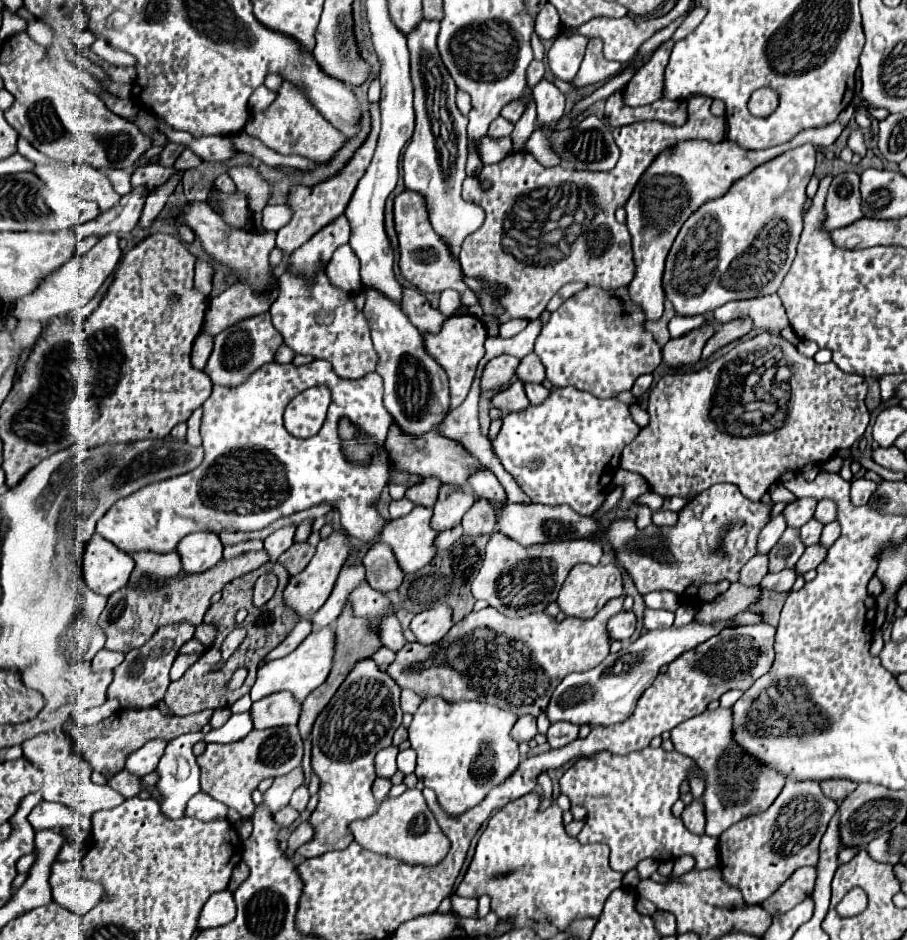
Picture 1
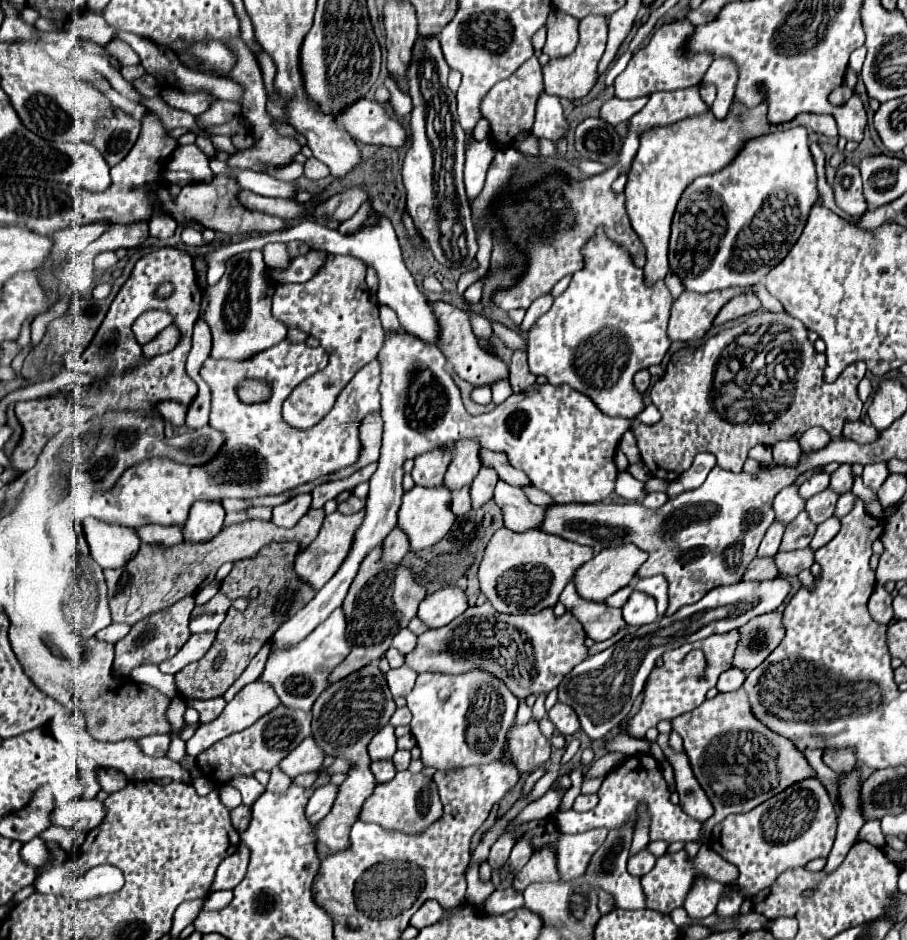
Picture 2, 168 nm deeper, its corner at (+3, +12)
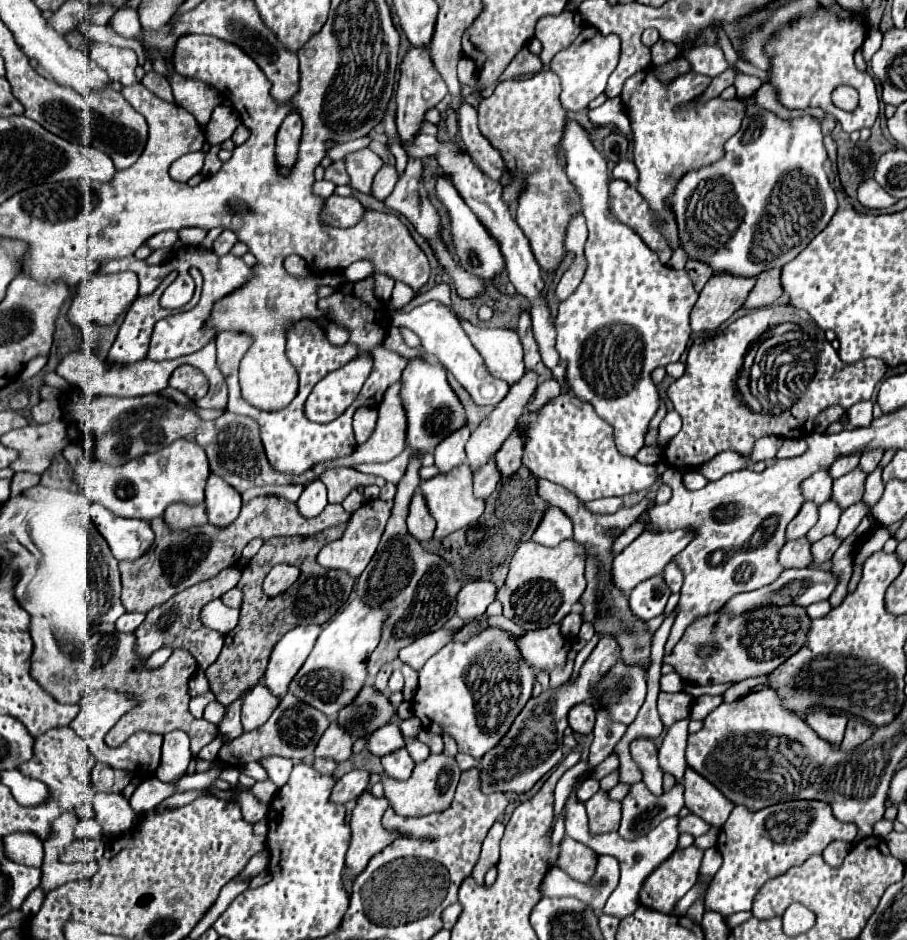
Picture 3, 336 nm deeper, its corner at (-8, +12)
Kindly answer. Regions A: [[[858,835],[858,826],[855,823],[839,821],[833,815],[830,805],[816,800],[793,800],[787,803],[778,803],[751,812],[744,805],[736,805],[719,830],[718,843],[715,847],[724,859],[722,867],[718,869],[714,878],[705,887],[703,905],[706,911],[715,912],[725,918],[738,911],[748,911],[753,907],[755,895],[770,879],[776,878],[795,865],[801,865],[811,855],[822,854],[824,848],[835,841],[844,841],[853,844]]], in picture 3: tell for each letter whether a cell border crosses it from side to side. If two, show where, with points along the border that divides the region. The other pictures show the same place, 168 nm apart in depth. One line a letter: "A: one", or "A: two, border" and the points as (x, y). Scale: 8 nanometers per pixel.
A: one

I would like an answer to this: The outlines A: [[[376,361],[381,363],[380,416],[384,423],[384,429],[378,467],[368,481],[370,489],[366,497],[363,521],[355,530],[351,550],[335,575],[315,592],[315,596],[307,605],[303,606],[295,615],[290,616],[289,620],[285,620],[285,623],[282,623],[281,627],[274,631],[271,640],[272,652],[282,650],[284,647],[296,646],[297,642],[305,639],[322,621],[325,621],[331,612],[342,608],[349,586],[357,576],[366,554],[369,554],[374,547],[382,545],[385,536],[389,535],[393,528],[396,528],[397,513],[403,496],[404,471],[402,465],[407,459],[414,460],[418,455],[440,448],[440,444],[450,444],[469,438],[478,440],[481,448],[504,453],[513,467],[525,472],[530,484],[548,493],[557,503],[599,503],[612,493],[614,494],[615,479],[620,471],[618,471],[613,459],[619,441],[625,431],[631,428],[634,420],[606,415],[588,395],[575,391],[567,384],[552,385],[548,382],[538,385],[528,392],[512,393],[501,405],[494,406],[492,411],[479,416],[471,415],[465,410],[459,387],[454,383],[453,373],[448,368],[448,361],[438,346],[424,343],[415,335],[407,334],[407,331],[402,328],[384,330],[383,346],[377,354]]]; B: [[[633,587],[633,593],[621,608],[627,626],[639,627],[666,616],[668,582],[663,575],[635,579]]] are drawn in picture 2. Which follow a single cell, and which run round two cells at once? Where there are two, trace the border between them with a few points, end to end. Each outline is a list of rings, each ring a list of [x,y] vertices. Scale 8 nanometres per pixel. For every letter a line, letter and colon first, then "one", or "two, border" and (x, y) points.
A: one
B: two, border (634, 590), (645, 592), (654, 600), (658, 617)

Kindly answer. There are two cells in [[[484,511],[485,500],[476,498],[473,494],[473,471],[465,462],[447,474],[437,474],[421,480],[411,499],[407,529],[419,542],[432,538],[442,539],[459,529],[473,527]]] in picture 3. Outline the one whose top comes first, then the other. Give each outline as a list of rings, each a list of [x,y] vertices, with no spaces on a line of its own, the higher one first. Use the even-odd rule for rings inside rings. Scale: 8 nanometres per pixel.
[[[467,462],[461,463],[461,466],[447,474],[437,474],[430,479],[421,480],[419,488],[421,494],[424,494],[429,514],[436,520],[433,538],[442,539],[459,529],[473,527],[485,511],[485,500],[476,498],[473,494],[473,471]]]
[[[416,488],[409,506],[407,518],[408,532],[413,535],[413,538],[416,538],[417,541],[423,542],[424,540],[433,538],[435,527],[436,520],[429,514],[424,494],[421,494],[420,488]]]

